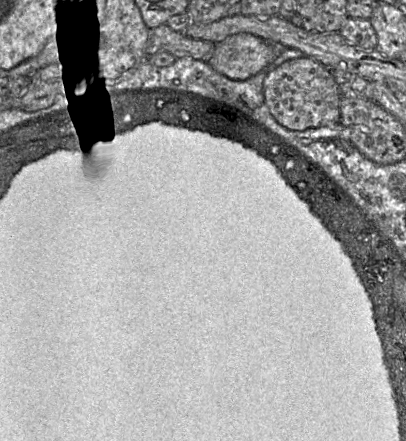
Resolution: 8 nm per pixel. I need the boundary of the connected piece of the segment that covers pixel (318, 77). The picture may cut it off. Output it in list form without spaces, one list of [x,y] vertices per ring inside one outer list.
[[[311,57],[291,59],[271,70],[263,81],[263,93],[274,118],[289,129],[306,130],[339,122],[339,86],[331,70]]]

